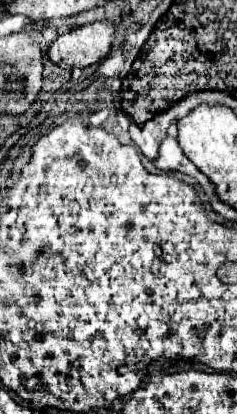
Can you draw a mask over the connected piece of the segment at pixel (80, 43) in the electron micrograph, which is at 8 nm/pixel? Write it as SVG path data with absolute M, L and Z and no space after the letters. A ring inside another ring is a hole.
M100 20L72 28L70 32L58 36L52 42L48 58L66 70L74 66L88 68L110 54L114 34L116 24L110 20Z

